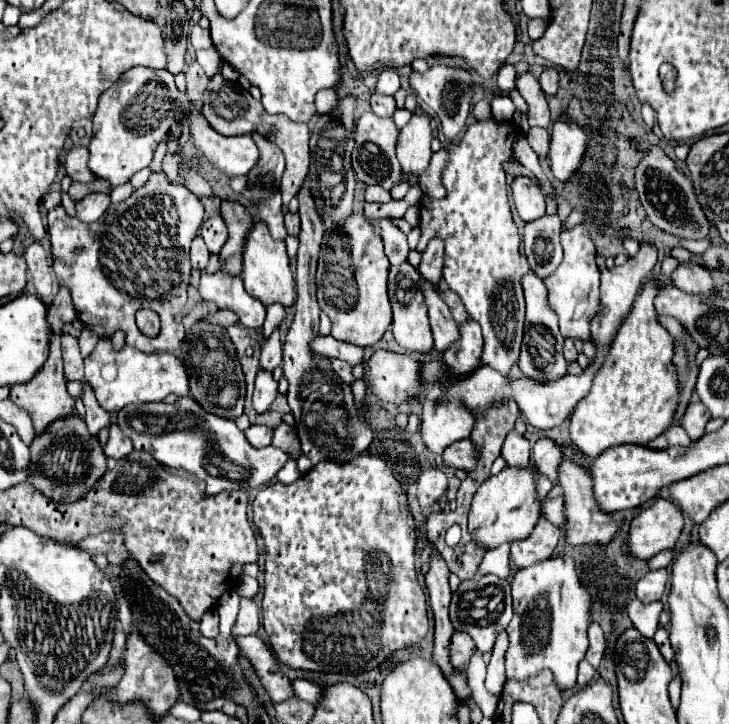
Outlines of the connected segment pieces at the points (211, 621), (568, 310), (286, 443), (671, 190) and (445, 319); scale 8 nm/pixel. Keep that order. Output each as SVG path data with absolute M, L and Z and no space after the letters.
M211 608L203 618L201 618L201 632L207 636L207 638L217 638L219 636L219 626L217 626L217 618L219 618L219 614L217 614L217 610L215 608Z
M585 226L561 232L563 262L543 282L549 290L549 306L559 318L559 330L565 338L591 340L589 322L599 308L599 266L595 262L595 246Z
M281 422L281 424L273 430L273 440L271 440L271 444L277 446L277 448L281 448L281 450L293 452L293 454L295 454L295 460L297 460L297 454L301 454L297 436L295 436L295 432L291 430L291 426L285 424L285 422Z
M651 146L647 154L641 158L639 166L635 168L635 188L639 192L639 200L649 220L657 228L685 240L701 240L709 234L709 220L705 218L695 198L691 180L677 168L677 164L659 146Z
M421 276L421 292L425 296L425 306L427 306L427 314L433 330L435 348L443 352L451 342L455 342L455 338L459 338L459 324L453 320L447 304L443 304L443 300L439 298L439 292L435 290L435 286L427 282L423 276Z

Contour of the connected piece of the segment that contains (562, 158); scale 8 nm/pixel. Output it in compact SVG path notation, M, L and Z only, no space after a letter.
M565 114L559 116L553 124L551 150L549 150L551 170L557 180L565 182L579 168L585 146L587 146L587 136L583 128L575 122L569 122Z

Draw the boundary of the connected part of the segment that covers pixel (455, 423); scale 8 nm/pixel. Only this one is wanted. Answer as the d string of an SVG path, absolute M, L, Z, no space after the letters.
M423 402L421 436L425 446L433 454L441 454L449 444L467 438L473 430L475 414L467 414L463 406L435 406L435 402Z

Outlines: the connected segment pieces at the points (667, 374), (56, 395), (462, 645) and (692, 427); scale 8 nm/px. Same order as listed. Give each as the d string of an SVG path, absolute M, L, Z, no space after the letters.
M649 278L623 326L619 328L611 350L595 376L589 394L577 404L571 418L571 440L589 458L599 456L603 450L619 444L641 444L663 434L671 426L679 398L681 384L673 364L675 340L669 330L659 322L655 298L661 292L657 280Z
M49 310L47 320L49 320L49 328L51 328L49 330L49 358L47 358L47 362L43 364L43 368L35 374L35 378L31 382L11 386L11 400L19 408L29 412L37 434L39 434L39 430L45 430L55 418L63 418L63 414L73 414L75 412L75 400L67 392L67 386L65 386L67 380L65 380L65 374L63 374L63 360L61 360L59 334L61 334L61 328L63 328L63 320L55 314L55 310Z
M455 630L449 644L449 658L453 666L467 664L467 658L471 658L471 652L475 652L475 644L471 642L471 636L467 632Z
M691 402L681 418L681 426L685 428L685 432L689 434L691 440L697 440L699 436L703 436L707 420L709 420L707 408L701 402Z

